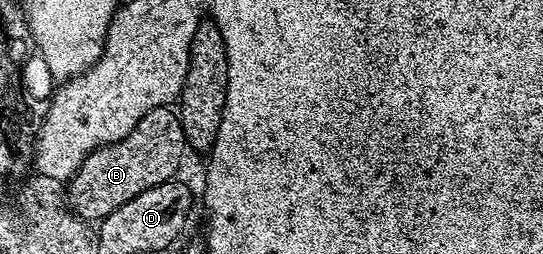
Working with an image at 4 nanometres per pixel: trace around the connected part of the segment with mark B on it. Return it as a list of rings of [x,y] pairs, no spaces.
[[[171,106],[150,109],[138,121],[136,128],[122,141],[100,147],[89,155],[66,187],[66,199],[71,210],[85,221],[102,221],[114,209],[126,205],[138,193],[175,180],[176,170],[184,159],[186,140],[180,116]]]

